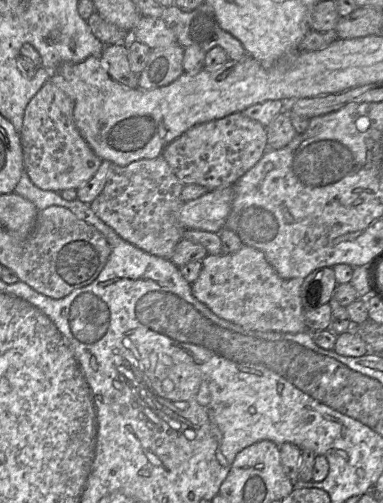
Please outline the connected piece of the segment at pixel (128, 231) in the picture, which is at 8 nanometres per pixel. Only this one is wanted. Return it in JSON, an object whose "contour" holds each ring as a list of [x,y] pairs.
{"contour":[[[161,155],[133,161],[126,166],[112,164],[103,190],[89,205],[123,240],[149,254],[170,260],[185,232],[178,221],[184,203],[181,199],[183,187]]]}

